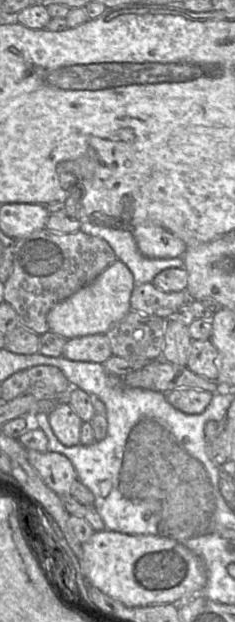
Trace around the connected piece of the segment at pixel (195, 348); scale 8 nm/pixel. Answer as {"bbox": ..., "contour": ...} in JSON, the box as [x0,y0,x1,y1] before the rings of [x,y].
{"bbox":[187,340,218,380],"contour":[[[192,340],[187,368],[193,373],[210,380],[218,378],[218,351],[208,340]]]}

